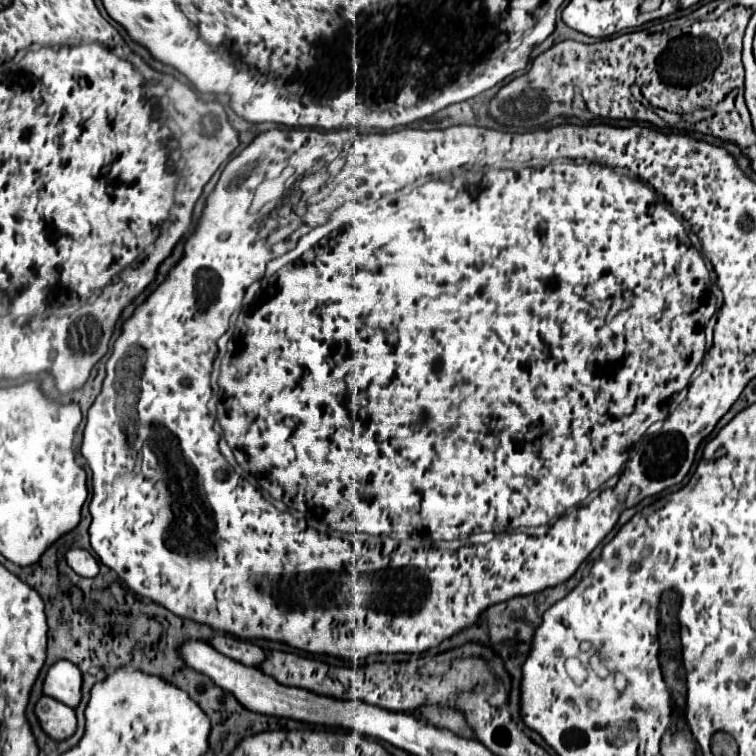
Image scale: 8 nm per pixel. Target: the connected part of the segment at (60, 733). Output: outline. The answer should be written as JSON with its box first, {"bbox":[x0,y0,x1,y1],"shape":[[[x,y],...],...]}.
{"bbox":[35,697,77,741],"shape":[[[41,697],[35,705],[35,715],[41,721],[43,731],[55,741],[65,741],[77,731],[75,711],[53,697]]]}

